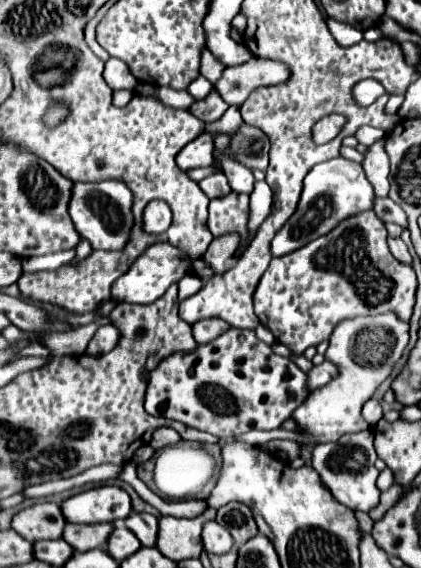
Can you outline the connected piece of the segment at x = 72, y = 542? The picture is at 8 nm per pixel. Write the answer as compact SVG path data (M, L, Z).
M67 524L63 528L63 540L75 552L87 552L93 548L105 548L105 542L113 530L113 524L97 524L97 526L81 526L81 524Z

